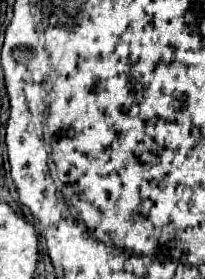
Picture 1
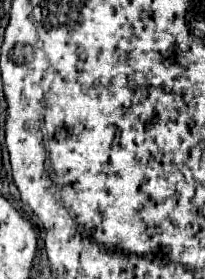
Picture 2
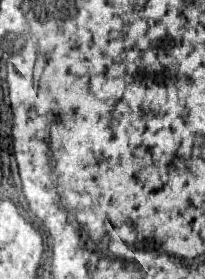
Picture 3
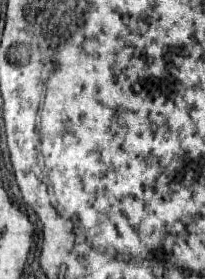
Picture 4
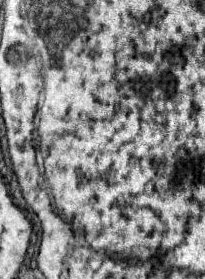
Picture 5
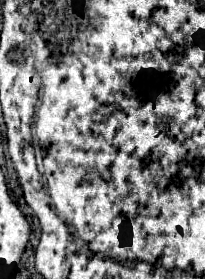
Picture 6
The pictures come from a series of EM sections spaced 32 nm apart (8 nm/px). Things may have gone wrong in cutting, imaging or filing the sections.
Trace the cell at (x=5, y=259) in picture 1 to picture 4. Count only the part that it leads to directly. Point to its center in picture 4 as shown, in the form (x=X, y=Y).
(x=9, y=237)

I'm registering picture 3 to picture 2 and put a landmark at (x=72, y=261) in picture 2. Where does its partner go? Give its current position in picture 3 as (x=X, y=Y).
(x=80, y=271)

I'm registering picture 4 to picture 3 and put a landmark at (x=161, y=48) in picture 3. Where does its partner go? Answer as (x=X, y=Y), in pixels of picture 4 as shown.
(x=169, y=58)

